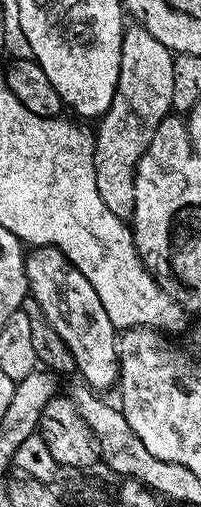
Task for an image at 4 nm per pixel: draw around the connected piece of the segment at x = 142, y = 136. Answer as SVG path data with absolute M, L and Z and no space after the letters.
M175 59L170 61L169 63L169 89L121 89L121 82L116 81L116 93L112 97L111 107L105 112L104 116L102 116L97 125L99 125L98 129L95 129L94 134L94 147L93 147L93 166L95 167L95 175L96 175L96 187L98 188L99 197L103 200L103 203L106 204L108 208L112 212L114 212L115 216L121 220L127 221L132 218L134 211L134 175L136 173L136 168L138 165L139 159L142 158L143 152L146 151L147 147L151 143L151 139L154 138L154 131L158 129L159 123L162 119L170 114L173 106L174 99L174 63Z

